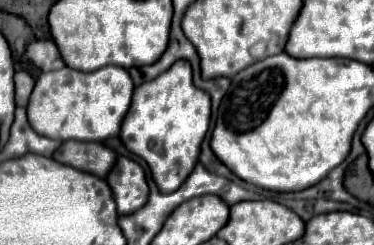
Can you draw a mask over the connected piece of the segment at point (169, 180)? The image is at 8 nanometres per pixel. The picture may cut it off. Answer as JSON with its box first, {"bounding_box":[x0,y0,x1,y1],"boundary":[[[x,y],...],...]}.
{"bounding_box":[120,60,210,194],"boundary":[[[176,60],[166,72],[162,72],[154,80],[134,88],[130,110],[126,112],[126,118],[122,120],[120,140],[132,154],[140,156],[148,164],[152,180],[156,182],[158,190],[166,194],[182,186],[182,180],[186,180],[186,176],[190,174],[190,168],[194,168],[194,164],[198,162],[198,148],[208,132],[208,126],[210,126],[210,96],[192,84],[190,64],[186,60]]]}

